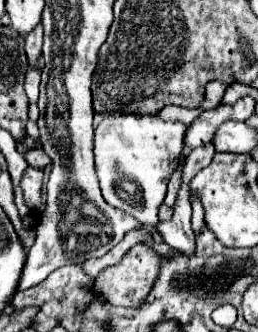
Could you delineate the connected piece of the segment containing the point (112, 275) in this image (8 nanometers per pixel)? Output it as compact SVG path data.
M136 244L116 266L98 274L96 286L114 306L140 306L158 276L158 262L160 256L152 248Z

